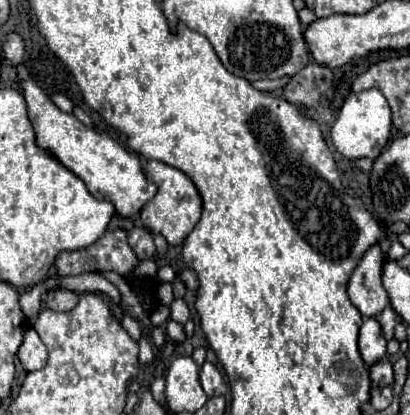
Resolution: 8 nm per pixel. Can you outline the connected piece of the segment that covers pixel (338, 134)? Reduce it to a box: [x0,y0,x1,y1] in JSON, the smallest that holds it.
[331,89,391,159]

